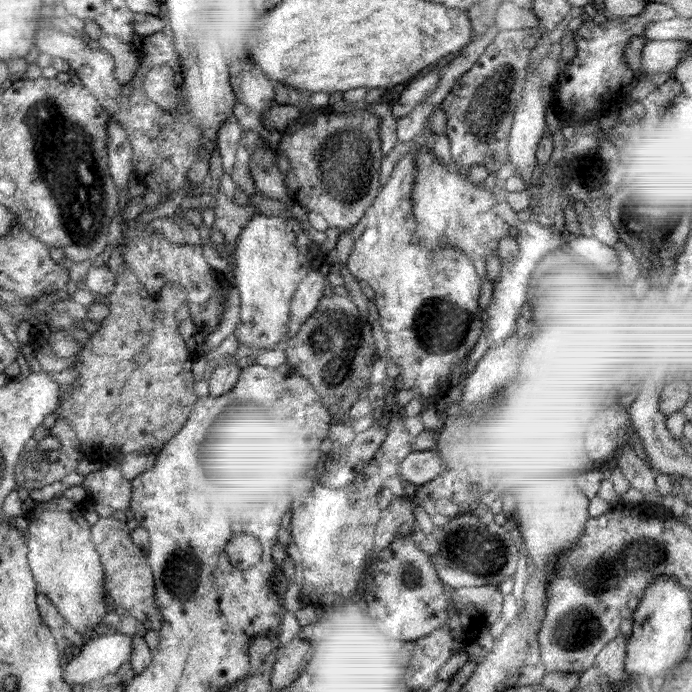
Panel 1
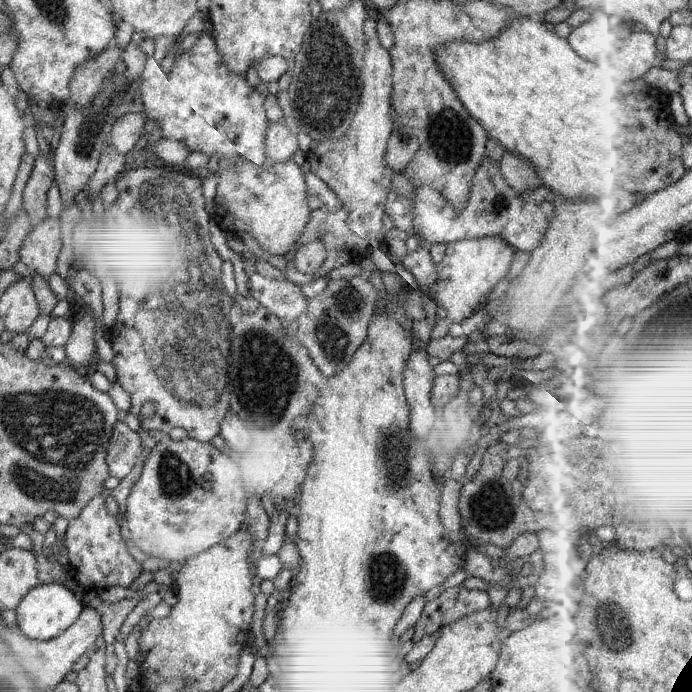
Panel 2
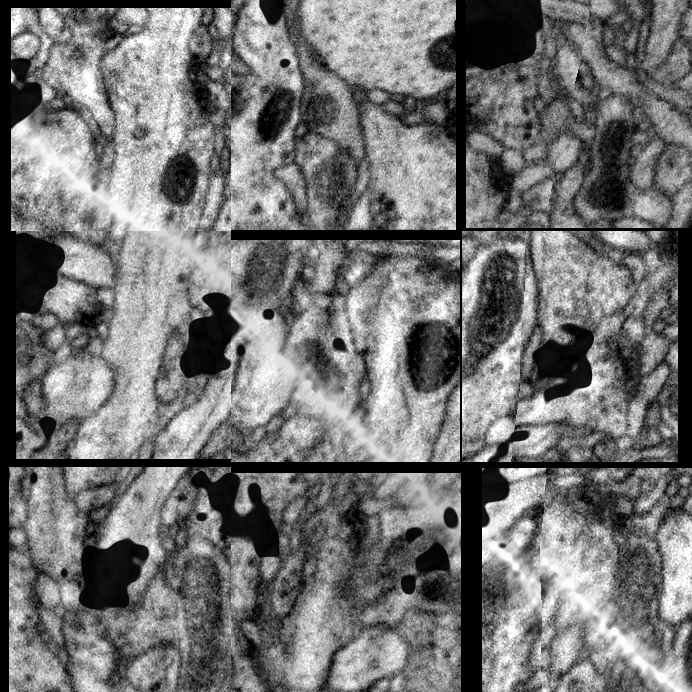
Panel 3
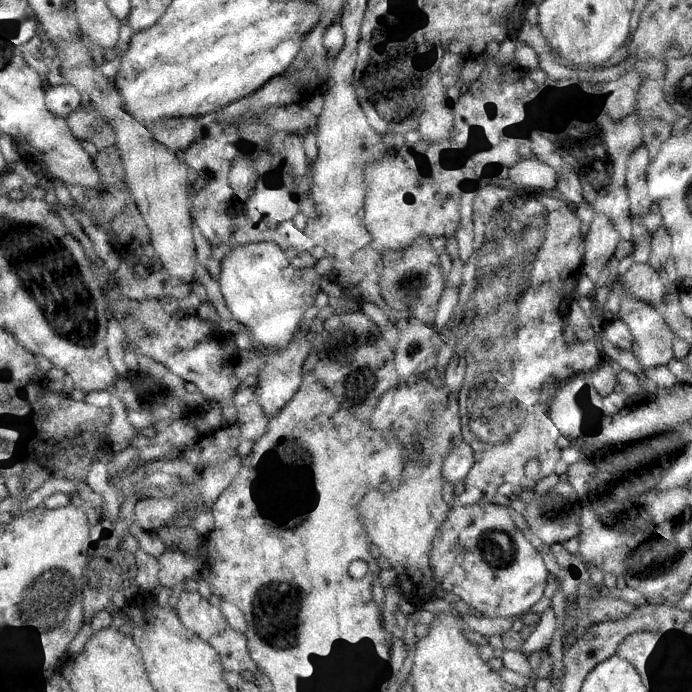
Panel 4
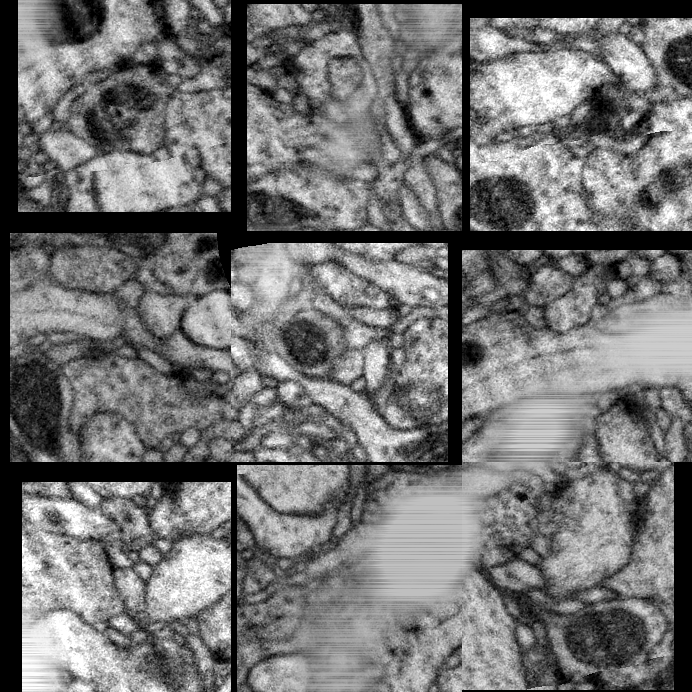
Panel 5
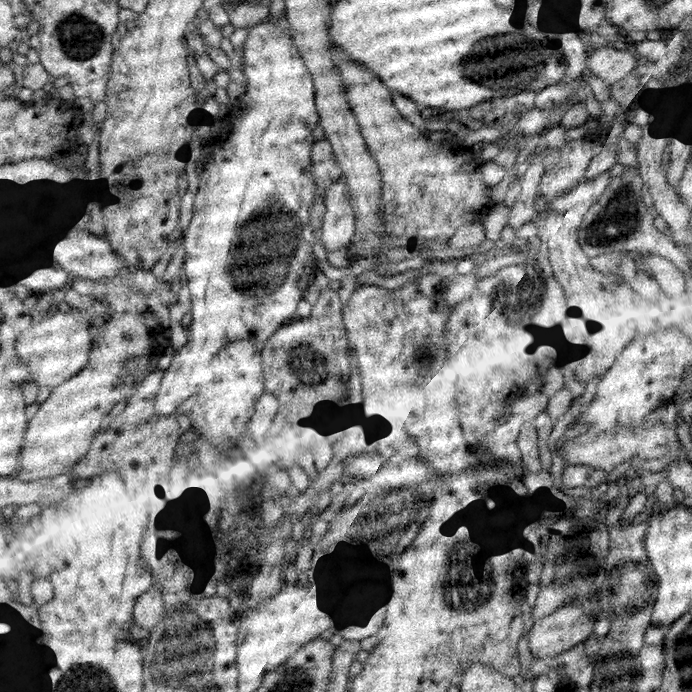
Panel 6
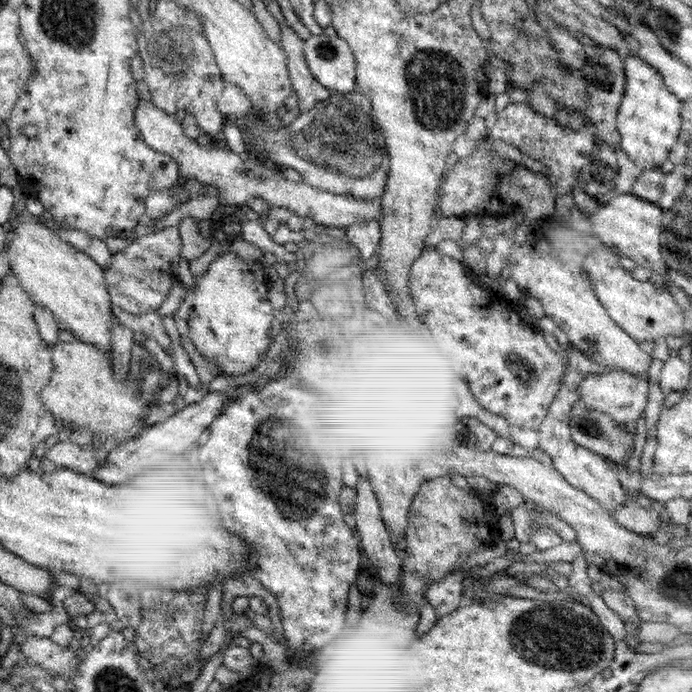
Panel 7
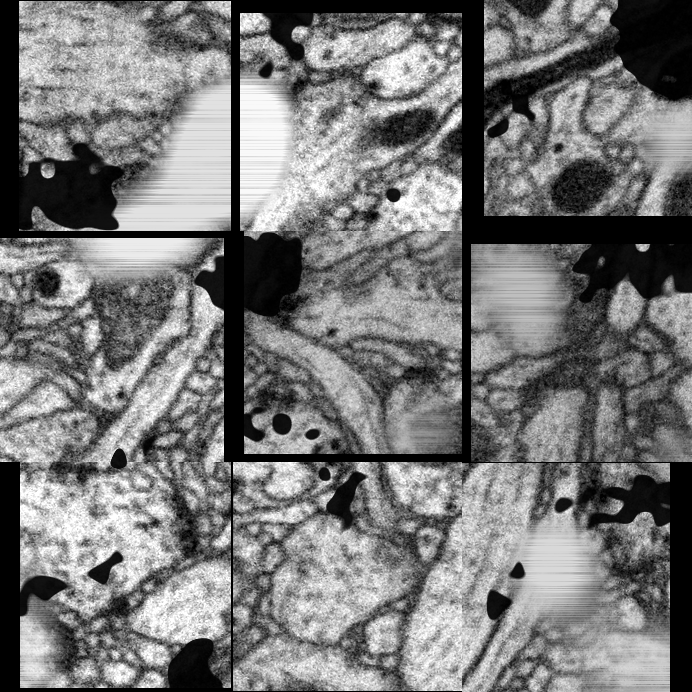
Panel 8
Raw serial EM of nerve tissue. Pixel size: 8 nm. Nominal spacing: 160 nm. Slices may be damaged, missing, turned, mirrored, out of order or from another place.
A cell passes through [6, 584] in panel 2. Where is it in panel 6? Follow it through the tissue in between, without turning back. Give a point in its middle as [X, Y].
[490, 689]

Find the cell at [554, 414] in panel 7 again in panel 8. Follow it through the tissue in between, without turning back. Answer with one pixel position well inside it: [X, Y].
[606, 103]

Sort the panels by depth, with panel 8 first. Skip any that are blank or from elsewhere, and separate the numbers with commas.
8, 7, 6, 3, 5, 1, 4, 2

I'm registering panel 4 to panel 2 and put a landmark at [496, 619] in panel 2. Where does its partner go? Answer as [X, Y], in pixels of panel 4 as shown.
[163, 630]

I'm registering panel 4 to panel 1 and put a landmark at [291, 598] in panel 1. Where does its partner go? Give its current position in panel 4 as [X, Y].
[389, 615]

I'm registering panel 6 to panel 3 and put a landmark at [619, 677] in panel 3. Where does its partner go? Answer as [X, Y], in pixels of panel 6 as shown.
[588, 680]

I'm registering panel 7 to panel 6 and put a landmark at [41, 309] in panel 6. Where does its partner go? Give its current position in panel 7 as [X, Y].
[62, 416]

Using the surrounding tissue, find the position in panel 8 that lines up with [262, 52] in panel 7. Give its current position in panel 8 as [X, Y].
[32, 351]

